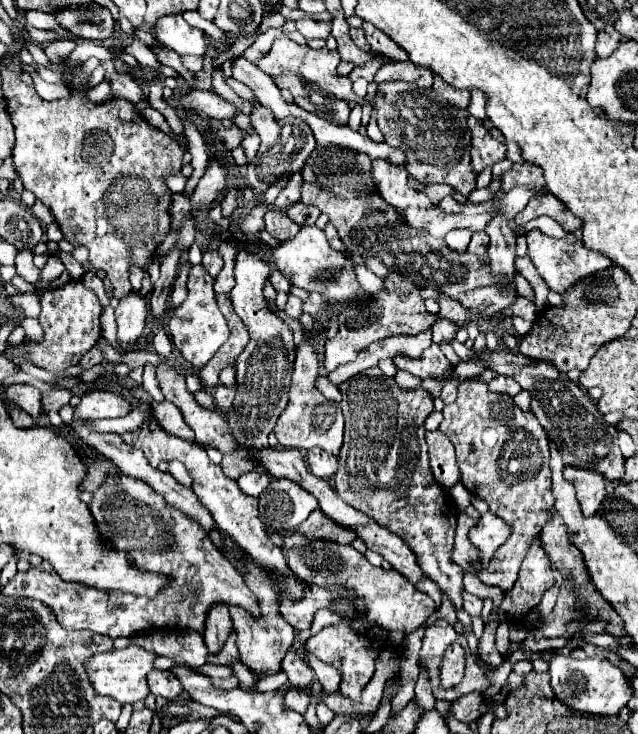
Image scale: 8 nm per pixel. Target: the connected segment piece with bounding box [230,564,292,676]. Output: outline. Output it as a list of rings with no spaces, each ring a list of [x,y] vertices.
[[[246,564],[248,566],[248,574],[244,576],[248,588],[258,596],[260,602],[260,610],[262,616],[254,618],[252,614],[248,614],[244,608],[230,608],[230,616],[234,622],[234,630],[238,634],[236,646],[240,652],[240,662],[254,674],[260,676],[270,676],[282,670],[282,658],[286,654],[286,650],[292,646],[292,626],[280,616],[278,612],[278,600],[276,600],[276,590],[270,584],[270,580],[266,578],[266,572],[260,570],[256,564]]]

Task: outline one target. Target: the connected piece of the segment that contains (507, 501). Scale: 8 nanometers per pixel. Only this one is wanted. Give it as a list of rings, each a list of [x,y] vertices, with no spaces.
[[[474,380],[460,382],[458,400],[446,404],[442,414],[444,420],[440,430],[456,448],[460,482],[470,494],[486,500],[490,510],[512,528],[506,544],[496,550],[488,568],[478,576],[484,584],[510,590],[530,542],[552,518],[550,508],[554,506],[554,496],[550,492],[550,452],[546,432],[540,428],[536,416],[532,412],[522,412],[510,396],[492,394],[484,382]]]

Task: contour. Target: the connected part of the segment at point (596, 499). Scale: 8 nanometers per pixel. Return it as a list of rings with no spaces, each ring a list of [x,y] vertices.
[[[566,466],[564,478],[574,484],[578,502],[582,506],[582,514],[584,516],[596,514],[598,506],[606,498],[606,478],[594,470],[584,470],[576,466]]]

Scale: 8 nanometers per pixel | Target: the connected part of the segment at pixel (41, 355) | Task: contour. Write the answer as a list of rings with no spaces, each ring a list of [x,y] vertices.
[[[72,280],[62,288],[56,290],[44,290],[40,294],[40,304],[42,312],[38,316],[42,328],[44,328],[44,342],[34,344],[24,340],[22,344],[12,348],[12,356],[24,356],[38,368],[44,368],[54,374],[54,378],[66,376],[66,370],[70,366],[76,366],[86,352],[94,348],[98,338],[102,336],[102,326],[100,326],[100,314],[102,306],[98,302],[98,296],[84,288],[80,280]]]

